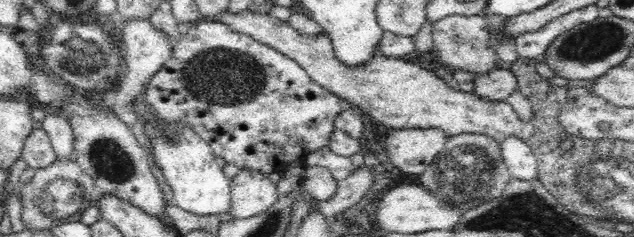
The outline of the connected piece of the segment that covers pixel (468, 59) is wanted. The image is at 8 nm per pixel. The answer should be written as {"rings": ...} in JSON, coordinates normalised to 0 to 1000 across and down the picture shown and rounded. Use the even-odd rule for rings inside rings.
{"rings":[[[703,68],[681,97],[683,194],[688,198],[688,274],[713,278],[718,295],[737,295],[759,312],[782,295],[787,236],[779,207],[779,156],[773,101],[763,68]]]}

